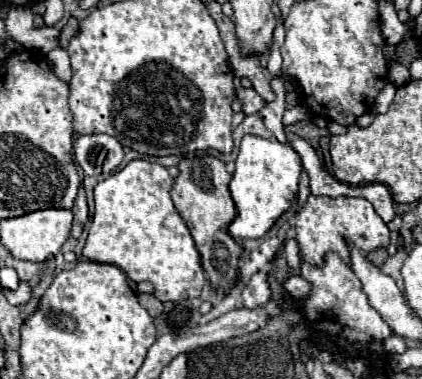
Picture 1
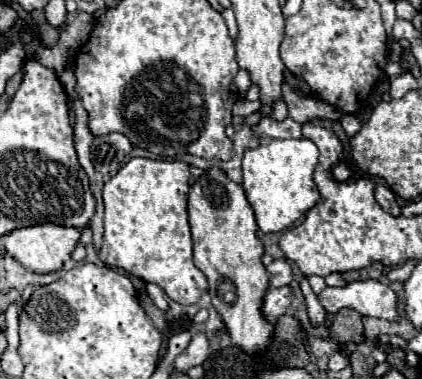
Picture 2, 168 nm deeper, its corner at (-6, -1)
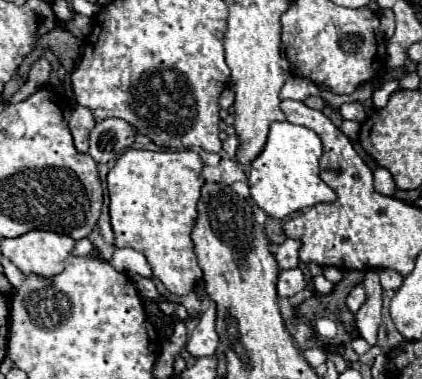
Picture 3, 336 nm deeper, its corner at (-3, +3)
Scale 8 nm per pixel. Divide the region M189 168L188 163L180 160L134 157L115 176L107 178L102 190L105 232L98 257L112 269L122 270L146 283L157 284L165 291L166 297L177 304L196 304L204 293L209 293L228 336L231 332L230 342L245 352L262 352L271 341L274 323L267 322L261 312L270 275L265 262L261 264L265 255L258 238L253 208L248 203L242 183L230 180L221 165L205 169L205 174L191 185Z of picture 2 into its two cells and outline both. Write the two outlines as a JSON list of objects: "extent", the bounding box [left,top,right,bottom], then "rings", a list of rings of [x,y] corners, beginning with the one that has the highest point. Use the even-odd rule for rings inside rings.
[{"extent":[99,158,208,305],"rings":[[[131,158],[119,172],[107,178],[103,193],[105,216],[103,218],[102,246],[99,253],[101,262],[112,269],[141,278],[146,283],[157,284],[165,291],[166,297],[181,305],[196,304],[208,291],[207,277],[194,263],[193,239],[190,231],[187,210],[187,193],[190,165],[180,160],[153,160]]]},{"extent":[187,164,274,353],"rings":[[[217,164],[205,169],[197,182],[191,184],[187,193],[187,210],[190,231],[193,239],[194,263],[207,277],[208,291],[213,307],[221,314],[228,336],[235,346],[245,352],[258,353],[268,348],[274,332],[274,323],[267,322],[261,312],[263,298],[268,292],[269,278],[264,259],[263,244],[258,238],[258,226],[253,208],[248,203],[242,183],[230,180],[226,171]]]}]

